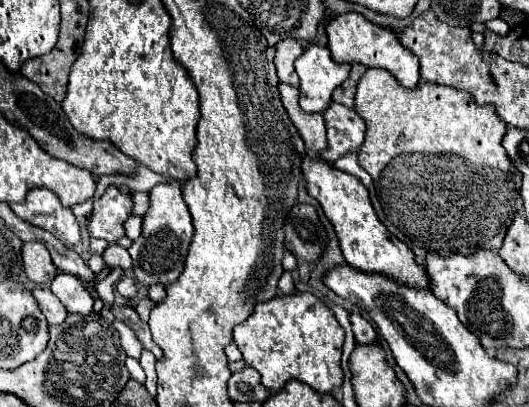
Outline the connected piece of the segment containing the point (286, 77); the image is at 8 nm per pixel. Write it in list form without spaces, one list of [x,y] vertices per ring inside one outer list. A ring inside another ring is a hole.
[[[284,39],[276,45],[276,69],[282,83],[298,87],[298,75],[294,73],[294,61],[302,55],[302,47],[296,39]]]

